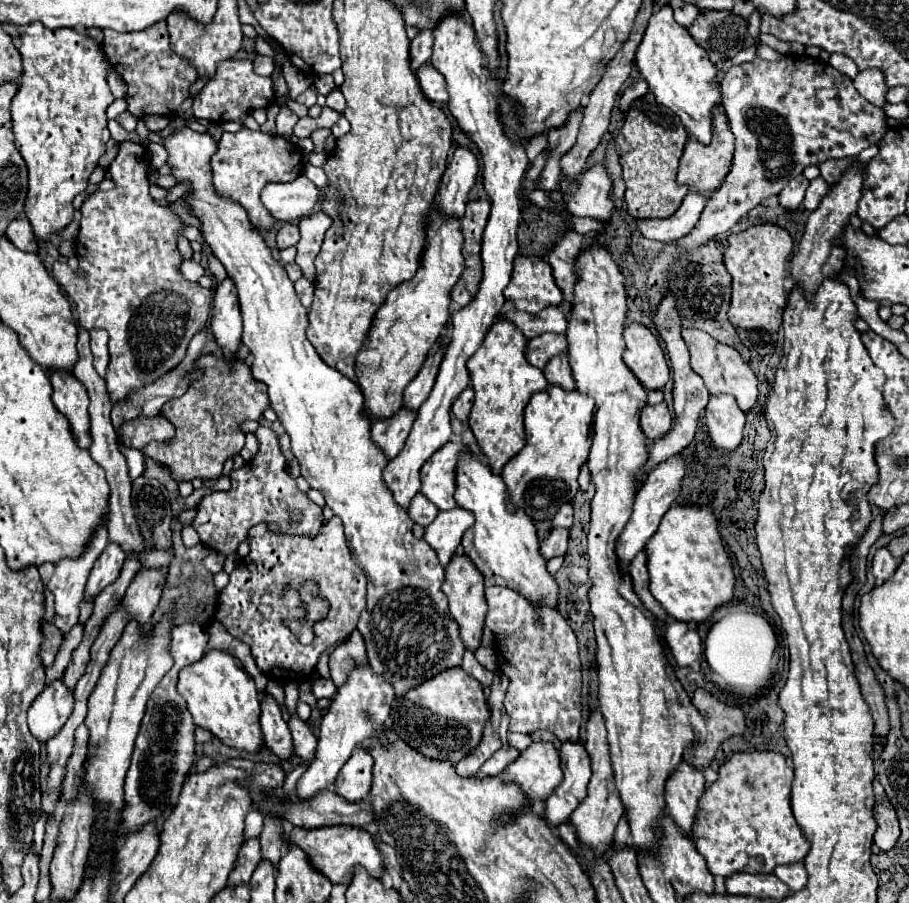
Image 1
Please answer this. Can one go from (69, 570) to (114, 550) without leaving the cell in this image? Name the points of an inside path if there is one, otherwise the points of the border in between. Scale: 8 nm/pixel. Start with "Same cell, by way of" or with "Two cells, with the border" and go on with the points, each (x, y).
Two cells, with the border (84, 600), (85, 585), (87, 584), (91, 569), (99, 555), (101, 555), (110, 542)

